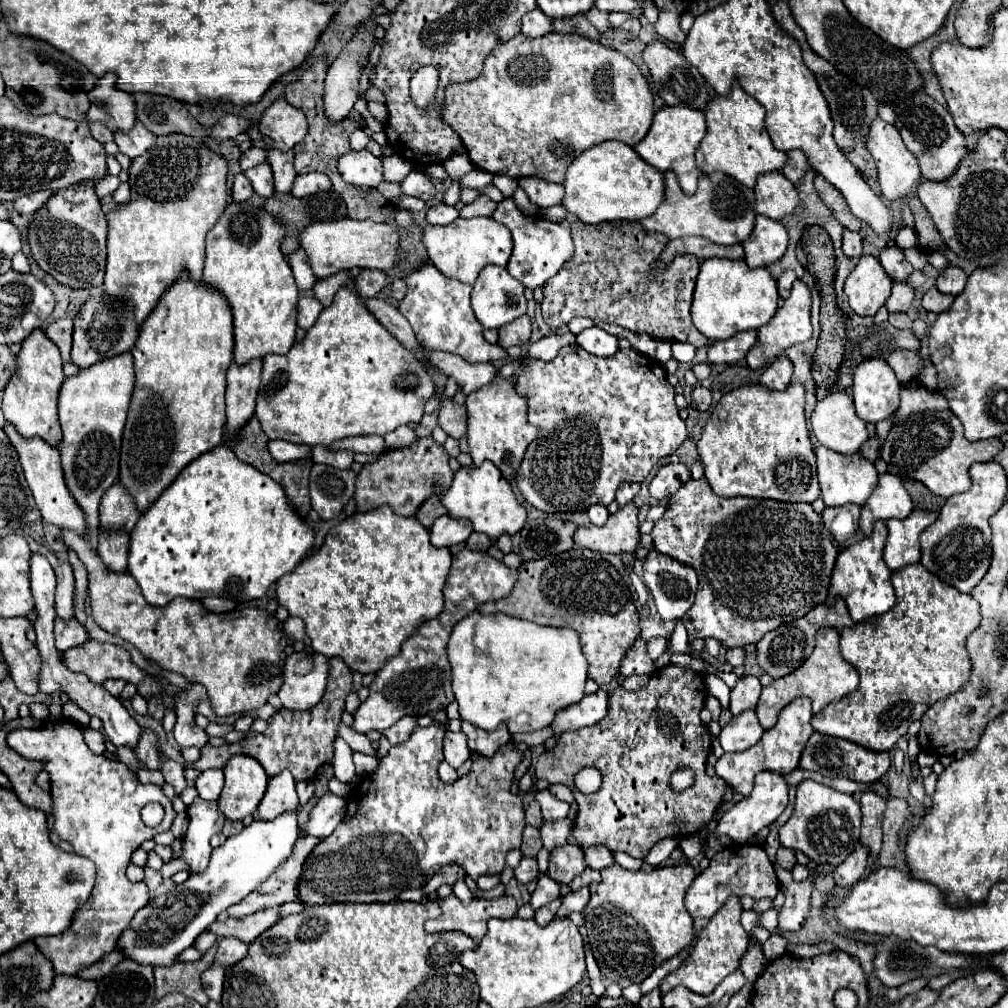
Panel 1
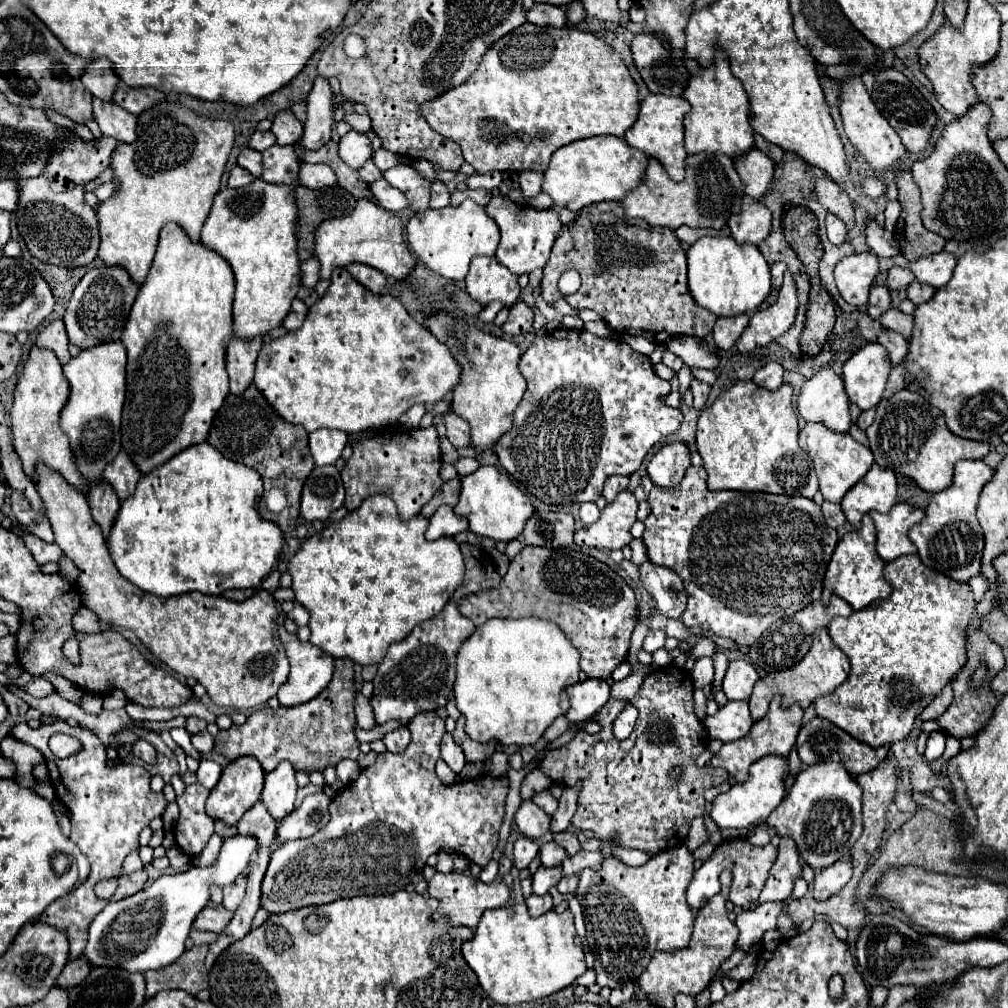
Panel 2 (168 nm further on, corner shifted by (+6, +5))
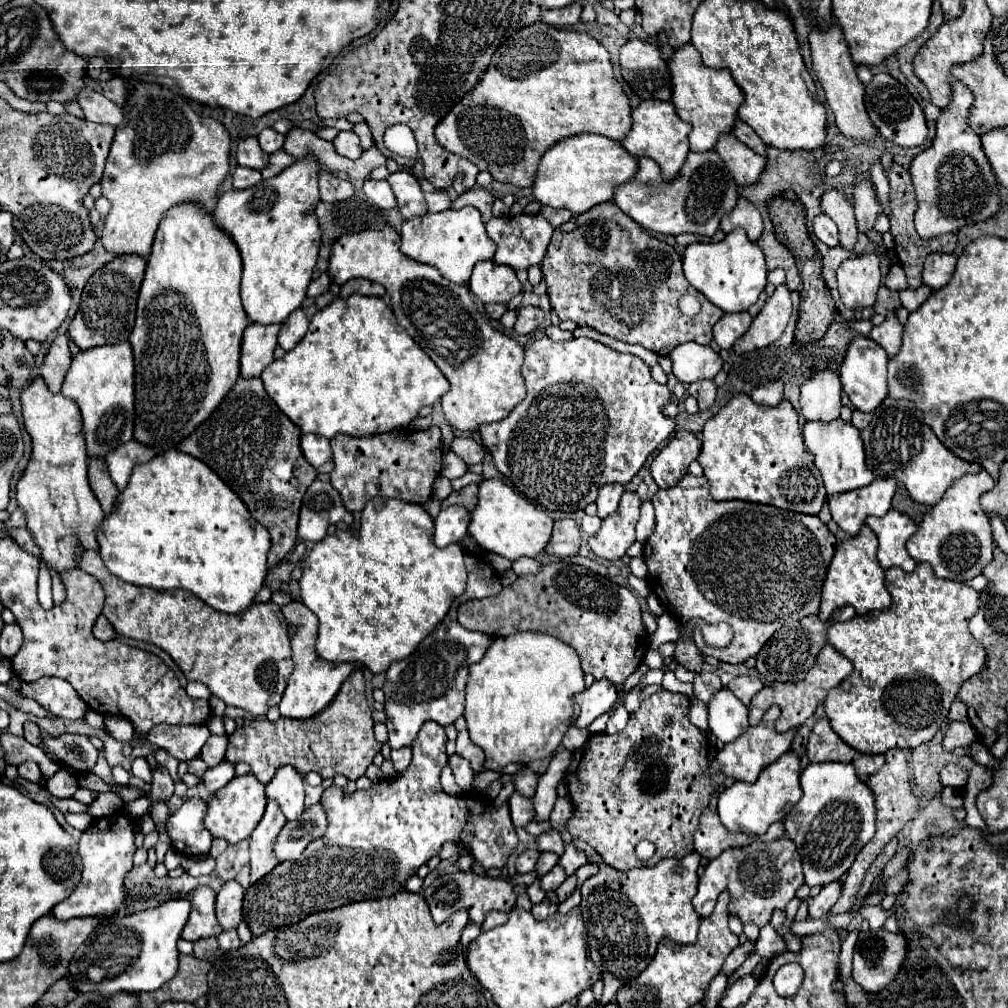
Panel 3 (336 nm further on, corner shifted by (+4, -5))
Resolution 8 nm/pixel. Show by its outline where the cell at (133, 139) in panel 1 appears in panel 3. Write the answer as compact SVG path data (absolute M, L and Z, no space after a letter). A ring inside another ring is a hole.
M85 87L79 93L77 103L85 111L87 121L93 121L93 123L99 123L99 125L111 125L115 129L123 127L123 123L127 123L123 109L119 105L115 105L113 101L109 101L107 97L93 91L91 87Z

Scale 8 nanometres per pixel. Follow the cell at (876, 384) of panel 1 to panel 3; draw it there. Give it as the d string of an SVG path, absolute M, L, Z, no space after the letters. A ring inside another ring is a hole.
M855 337L849 345L849 351L847 351L847 357L843 361L843 367L841 367L841 385L843 385L843 391L849 395L853 407L857 411L863 411L863 413L871 413L875 411L881 401L887 397L887 353L883 351L883 347L879 347L871 337Z

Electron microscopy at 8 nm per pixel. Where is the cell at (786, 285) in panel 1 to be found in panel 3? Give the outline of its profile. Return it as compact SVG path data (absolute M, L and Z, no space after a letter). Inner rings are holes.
M783 269L769 271L769 279L767 279L767 281L769 281L769 283L767 283L767 287L765 287L765 295L771 297L773 291L775 291L775 287L781 285L781 283L785 283L785 271L783 271Z

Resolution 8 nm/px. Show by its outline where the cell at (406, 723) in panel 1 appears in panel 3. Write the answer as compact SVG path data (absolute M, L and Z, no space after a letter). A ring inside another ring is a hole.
M401 747L401 749L393 749L391 751L391 761L395 765L395 771L405 771L409 761L411 761L411 747Z

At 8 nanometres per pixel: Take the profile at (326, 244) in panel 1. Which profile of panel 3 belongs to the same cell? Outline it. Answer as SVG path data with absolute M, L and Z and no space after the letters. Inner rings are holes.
M391 225L379 231L367 229L341 235L331 247L331 281L343 285L349 279L365 277L387 289L399 325L413 335L451 383L451 389L441 397L443 413L451 427L477 431L485 423L505 419L525 397L521 377L523 347L491 327L489 319L477 311L467 285L451 283L431 265L409 259L401 253L399 241L399 233Z

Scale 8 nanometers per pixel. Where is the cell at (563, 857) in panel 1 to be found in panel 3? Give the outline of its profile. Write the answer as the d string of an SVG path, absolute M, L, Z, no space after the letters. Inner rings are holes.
M541 853L535 873L537 873L539 877L541 877L541 875L545 875L547 871L551 871L551 869L557 865L557 861L559 861L559 855L555 855L555 853Z

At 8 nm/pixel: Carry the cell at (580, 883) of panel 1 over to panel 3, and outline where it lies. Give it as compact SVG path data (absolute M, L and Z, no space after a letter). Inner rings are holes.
M565 845L565 853L559 857L559 865L565 869L567 875L573 875L581 865L587 863L585 851L573 847L573 845Z

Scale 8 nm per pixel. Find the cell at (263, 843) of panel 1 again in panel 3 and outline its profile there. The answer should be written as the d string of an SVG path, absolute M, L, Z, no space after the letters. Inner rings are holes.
M171 899L153 909L131 913L125 917L103 919L93 931L91 939L75 951L69 965L71 983L77 991L99 991L103 995L113 995L117 991L141 993L155 991L163 983L175 977L179 967L177 941L189 919L191 903L187 899Z

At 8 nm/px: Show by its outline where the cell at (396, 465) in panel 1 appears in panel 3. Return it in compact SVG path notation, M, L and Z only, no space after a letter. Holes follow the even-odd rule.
M435 425L413 433L399 429L365 437L339 435L339 439L331 441L331 447L335 463L331 485L341 493L343 505L351 513L359 513L373 497L393 497L425 505L431 499L433 483L441 473L441 429Z

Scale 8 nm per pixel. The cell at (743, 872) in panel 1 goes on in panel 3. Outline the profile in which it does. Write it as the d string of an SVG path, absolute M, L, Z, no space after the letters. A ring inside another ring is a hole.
M787 837L773 841L771 845L755 839L751 845L745 847L745 851L727 849L719 857L709 861L703 877L699 879L699 891L693 897L693 907L701 917L709 917L715 909L719 893L727 889L731 893L729 911L745 919L751 917L753 923L763 927L771 919L771 913L775 909L785 909L785 905L793 899L799 885L803 885L803 871L801 871L801 857L795 849L795 843Z

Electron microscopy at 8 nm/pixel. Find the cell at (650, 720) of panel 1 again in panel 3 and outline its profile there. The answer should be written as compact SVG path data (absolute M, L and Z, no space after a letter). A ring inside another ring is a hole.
M659 689L657 693L653 693L651 697L647 697L635 713L629 715L629 725L627 725L621 733L617 733L617 735L591 735L591 737L587 739L587 743L585 743L581 749L573 751L573 759L571 759L571 765L569 765L567 775L565 775L565 785L567 785L567 789L569 789L569 795L571 795L571 801L573 801L573 807L575 807L573 817L569 819L569 833L571 833L573 837L577 837L577 839L589 843L589 845L601 855L601 859L603 859L607 865L611 865L611 867L615 867L615 869L619 869L619 871L631 871L631 869L643 867L643 865L651 867L651 865L655 865L655 863L657 863L659 859L663 859L663 857L677 857L677 859L679 859L679 857L691 853L691 851L693 851L693 831L695 831L695 827L699 825L701 813L703 813L703 811L707 809L707 805L709 805L709 793L715 791L715 789L719 789L719 785L721 785L723 779L725 779L725 777L707 777L707 775L705 775L705 769L707 769L707 737L689 721L689 717L687 717L689 705L691 705L691 703L689 703L689 697L687 697L687 695L671 693L671 691ZM643 839L651 841L651 843L657 847L653 859L649 859L647 863L641 863L641 861L635 857L635 845L637 845L639 841L643 841Z

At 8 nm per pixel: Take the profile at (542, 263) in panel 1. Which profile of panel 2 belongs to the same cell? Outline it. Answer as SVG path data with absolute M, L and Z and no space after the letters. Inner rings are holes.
M501 195L501 197L493 197L489 201L489 205L485 207L485 211L501 229L501 243L499 243L497 253L495 253L499 263L503 263L515 275L531 273L533 269L539 269L547 263L551 247L553 247L557 233L561 229L561 221L559 221L559 215L555 209L549 207L549 209L539 211L533 207L517 205Z

